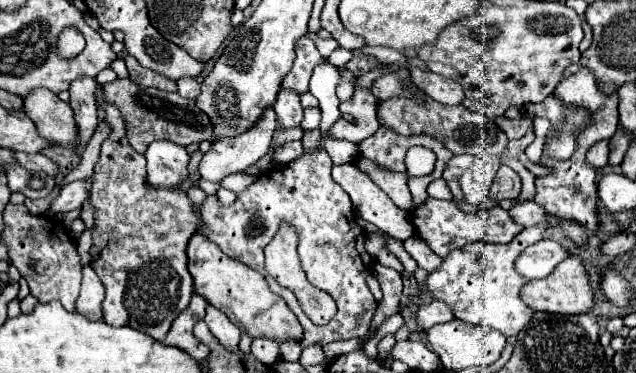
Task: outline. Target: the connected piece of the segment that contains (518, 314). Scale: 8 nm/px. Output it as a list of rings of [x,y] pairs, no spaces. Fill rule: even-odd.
[[[535,224],[523,228],[511,242],[507,244],[489,244],[489,242],[471,242],[463,248],[451,252],[441,268],[427,276],[427,282],[419,288],[429,290],[437,300],[443,300],[451,306],[455,316],[463,322],[491,326],[505,336],[517,336],[519,330],[533,318],[533,310],[521,300],[519,292],[527,284],[525,276],[515,270],[517,256],[533,242],[545,238],[547,228],[551,224]]]

